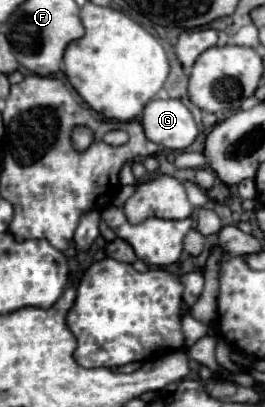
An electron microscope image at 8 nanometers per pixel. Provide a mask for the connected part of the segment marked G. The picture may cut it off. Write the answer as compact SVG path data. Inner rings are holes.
M152 100L142 112L146 138L168 150L184 150L198 136L190 110L180 100Z

